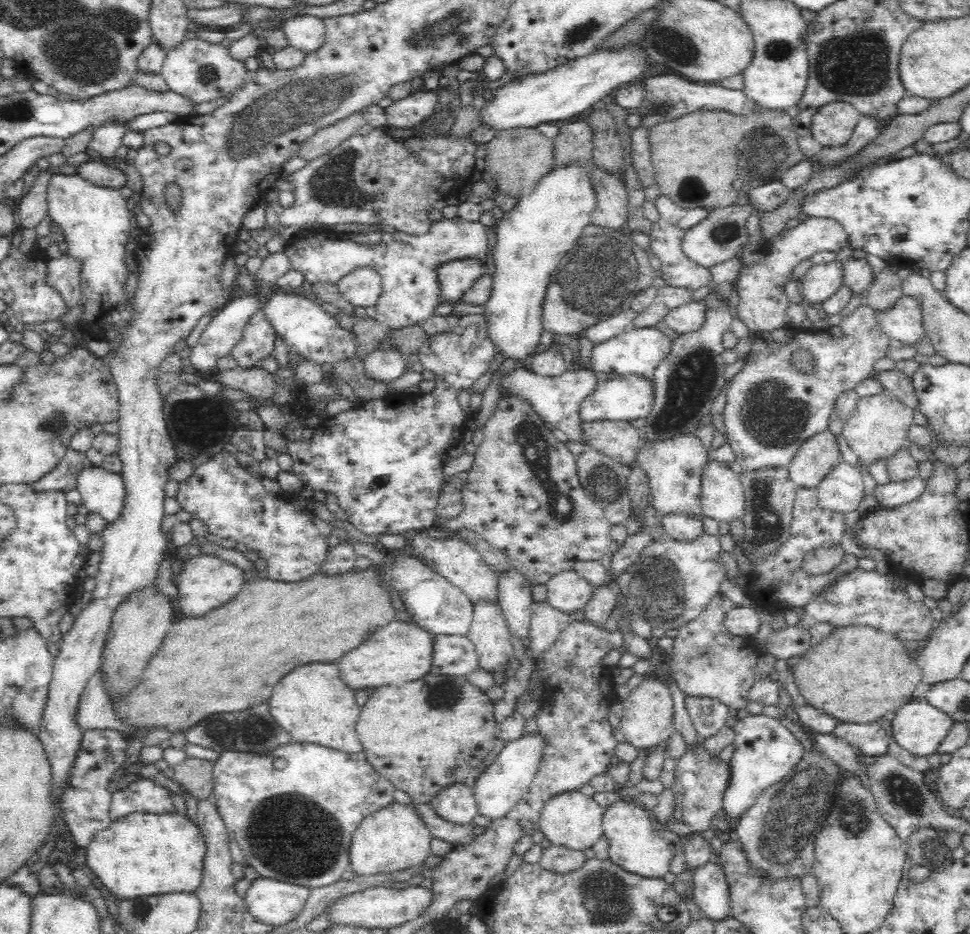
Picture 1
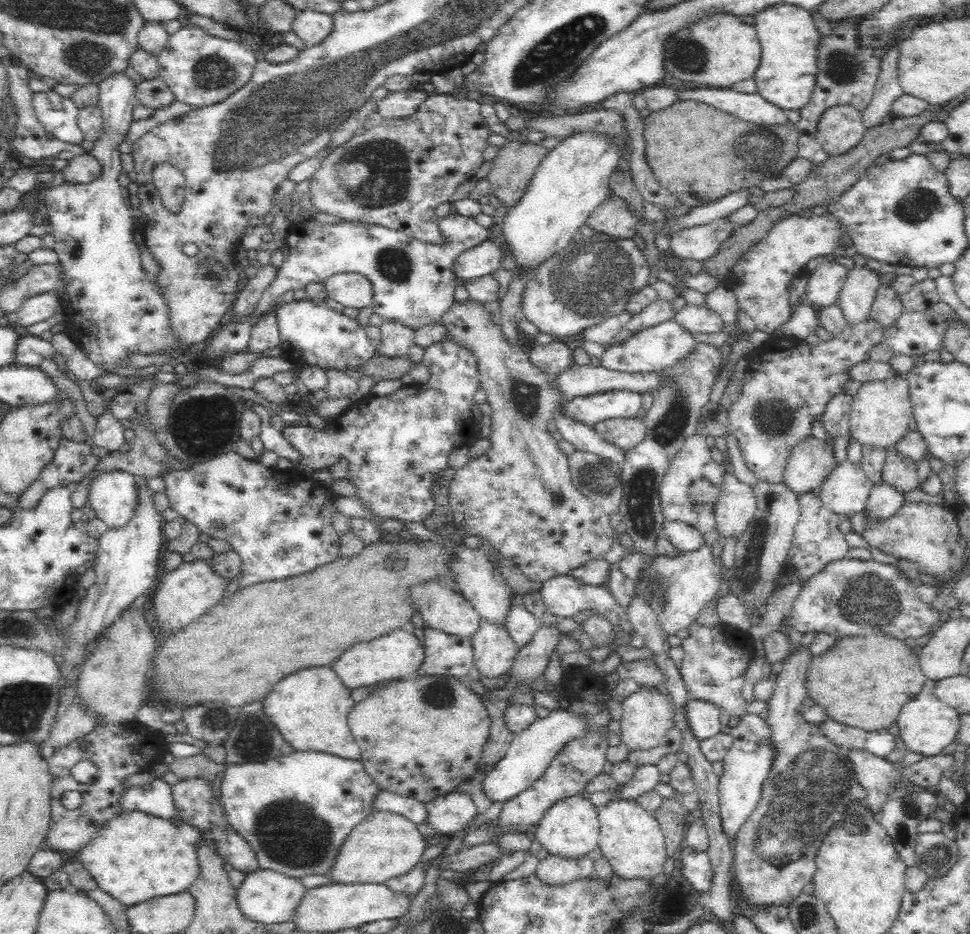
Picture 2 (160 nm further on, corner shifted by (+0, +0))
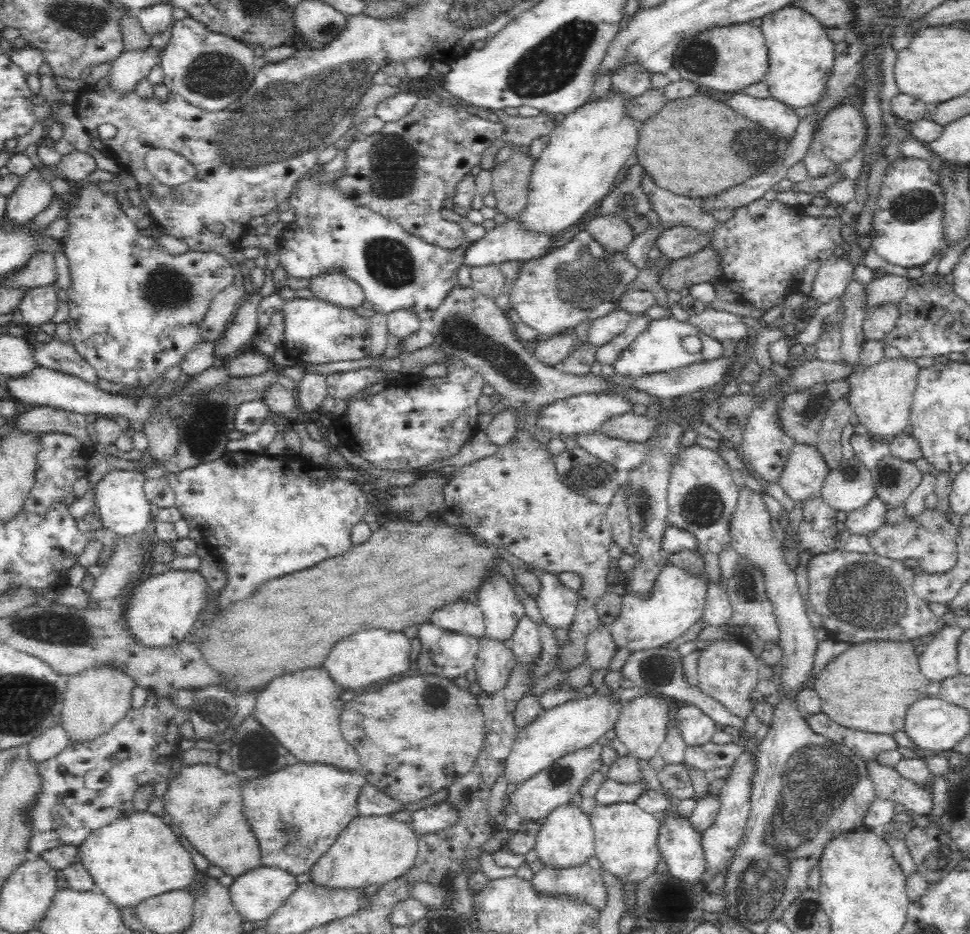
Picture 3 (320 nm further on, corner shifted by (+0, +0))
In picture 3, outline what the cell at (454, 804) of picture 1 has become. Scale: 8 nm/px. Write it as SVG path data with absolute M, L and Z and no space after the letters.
M446 799L440 803L434 803L411 813L410 825L418 834L433 833L446 830L448 826L458 824L460 809L450 805Z

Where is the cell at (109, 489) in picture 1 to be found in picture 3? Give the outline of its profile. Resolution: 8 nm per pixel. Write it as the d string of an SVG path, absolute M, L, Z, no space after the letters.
M112 468L104 474L104 478L95 486L95 510L100 513L104 528L109 528L117 535L131 535L151 530L151 515L149 501L144 493L142 471L130 471Z

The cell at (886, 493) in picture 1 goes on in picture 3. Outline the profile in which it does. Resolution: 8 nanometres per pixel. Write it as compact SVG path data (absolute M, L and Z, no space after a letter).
M878 497L872 498L868 504L847 513L847 518L842 527L850 534L868 534L880 528L886 522L888 504Z

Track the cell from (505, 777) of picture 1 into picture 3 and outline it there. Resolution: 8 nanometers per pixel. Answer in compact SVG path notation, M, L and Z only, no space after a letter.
M596 691L592 696L546 709L536 720L519 729L511 751L505 758L502 778L506 784L518 786L546 770L560 757L597 742L608 730L614 728L622 705L614 694L604 696Z

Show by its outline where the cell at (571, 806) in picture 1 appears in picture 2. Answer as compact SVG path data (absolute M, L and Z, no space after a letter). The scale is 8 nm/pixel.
M572 795L557 800L546 809L542 820L538 823L535 837L546 848L549 854L566 858L576 858L587 855L599 846L598 807L592 805L588 798Z

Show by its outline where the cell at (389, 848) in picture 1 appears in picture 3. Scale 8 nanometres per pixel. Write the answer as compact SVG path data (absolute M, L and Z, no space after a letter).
M360 815L342 830L330 850L318 858L309 871L310 880L330 888L384 885L414 866L419 851L418 836L410 823L400 822L392 816Z

